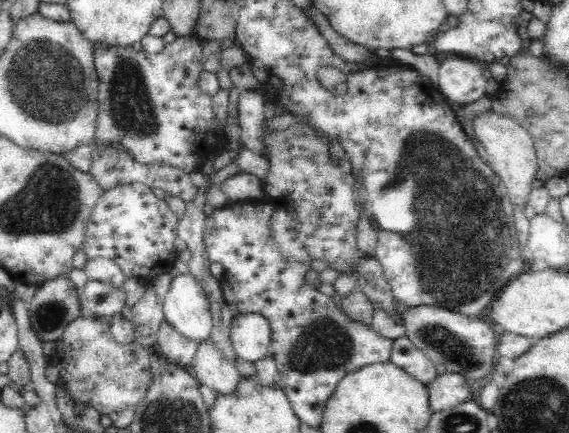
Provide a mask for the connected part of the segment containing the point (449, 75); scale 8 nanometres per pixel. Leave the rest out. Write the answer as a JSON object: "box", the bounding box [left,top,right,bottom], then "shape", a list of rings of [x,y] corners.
{"box":[439,57,487,104],"shape":[[[451,57],[439,65],[439,91],[452,104],[468,104],[487,95],[487,80],[477,60]]]}

